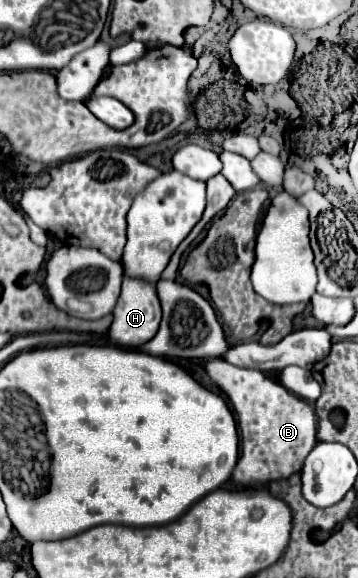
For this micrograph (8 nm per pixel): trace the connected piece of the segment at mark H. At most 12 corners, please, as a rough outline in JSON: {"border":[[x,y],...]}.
{"border":[[124,277],[108,329],[118,347],[156,335],[156,285]]}

